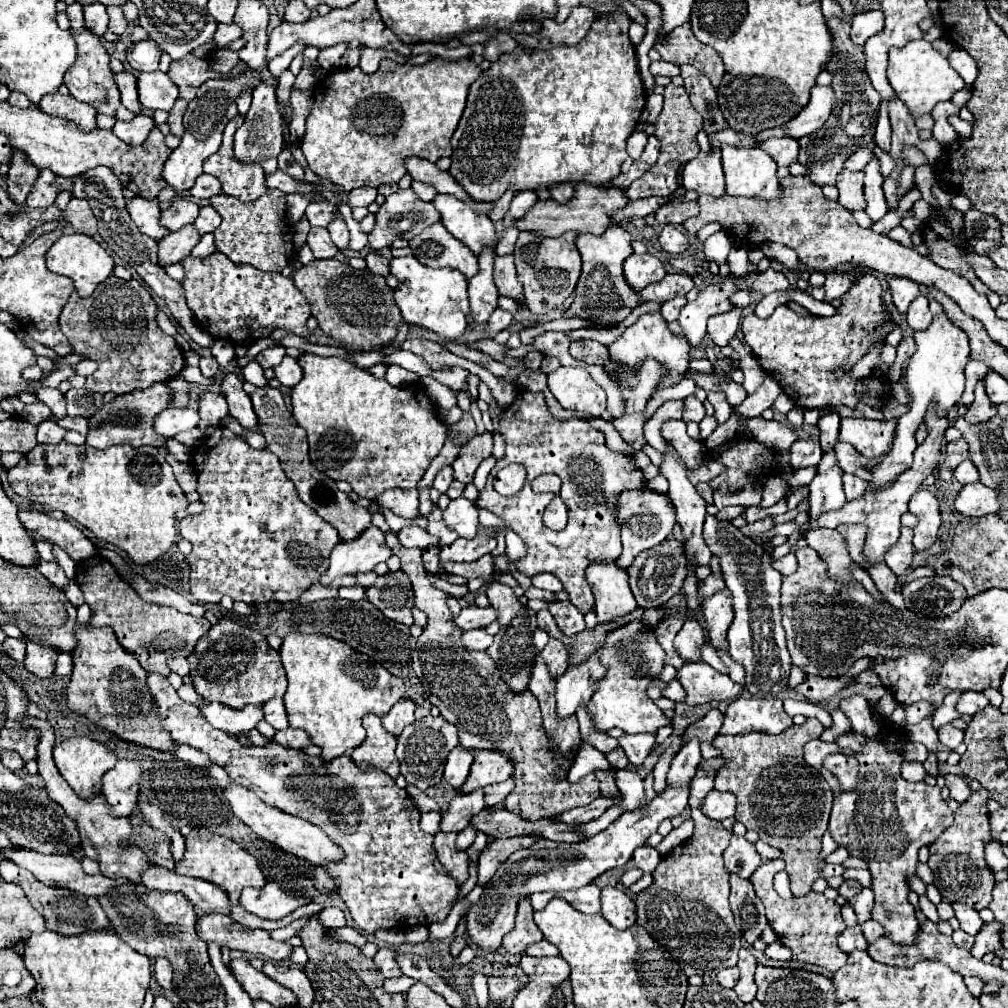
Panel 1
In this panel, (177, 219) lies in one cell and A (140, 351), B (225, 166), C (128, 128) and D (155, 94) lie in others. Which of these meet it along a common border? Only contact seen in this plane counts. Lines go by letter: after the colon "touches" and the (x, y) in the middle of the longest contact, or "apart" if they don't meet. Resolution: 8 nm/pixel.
A: apart
B: apart
C: apart
D: apart

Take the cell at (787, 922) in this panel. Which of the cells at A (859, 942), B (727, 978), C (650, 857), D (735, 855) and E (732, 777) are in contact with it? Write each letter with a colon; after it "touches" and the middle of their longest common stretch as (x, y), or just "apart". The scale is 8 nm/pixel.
A: touches (838, 943)
B: apart
C: apart
D: touches (755, 870)
E: touches (803, 895)

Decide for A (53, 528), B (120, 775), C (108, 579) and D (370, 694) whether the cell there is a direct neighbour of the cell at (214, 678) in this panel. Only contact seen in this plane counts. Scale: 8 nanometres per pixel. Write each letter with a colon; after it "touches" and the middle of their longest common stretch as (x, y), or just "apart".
A: apart
B: apart
C: touches (198, 640)
D: touches (284, 673)

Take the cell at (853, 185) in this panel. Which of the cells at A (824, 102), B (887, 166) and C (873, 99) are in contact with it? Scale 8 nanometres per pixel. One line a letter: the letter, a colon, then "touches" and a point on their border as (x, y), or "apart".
A: apart
B: apart
C: touches (837, 176)

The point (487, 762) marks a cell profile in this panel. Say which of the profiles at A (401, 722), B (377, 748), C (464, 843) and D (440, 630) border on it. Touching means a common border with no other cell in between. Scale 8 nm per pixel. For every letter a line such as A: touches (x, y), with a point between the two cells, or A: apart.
A: apart
B: apart
C: apart
D: touches (502, 754)

